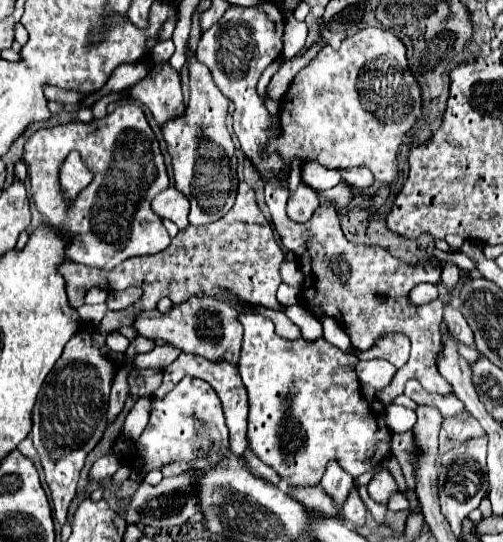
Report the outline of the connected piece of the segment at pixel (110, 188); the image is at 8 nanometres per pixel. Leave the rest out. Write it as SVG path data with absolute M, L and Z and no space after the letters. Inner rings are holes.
M122 103L104 119L40 129L26 141L24 161L30 169L32 197L38 211L46 215L50 225L70 231L72 243L66 247L70 261L112 269L128 257L158 253L170 245L170 235L162 219L150 207L152 199L168 187L168 175L160 145L140 105ZM74 149L80 151L84 163L92 169L94 181L72 205L66 205L58 171L66 155Z

